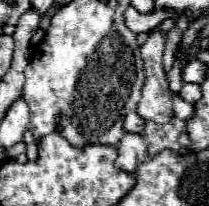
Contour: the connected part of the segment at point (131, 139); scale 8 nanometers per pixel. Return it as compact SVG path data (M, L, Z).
M125 133L117 145L117 151L119 155L115 159L115 167L127 173L133 173L137 165L147 159L147 143L137 133Z

